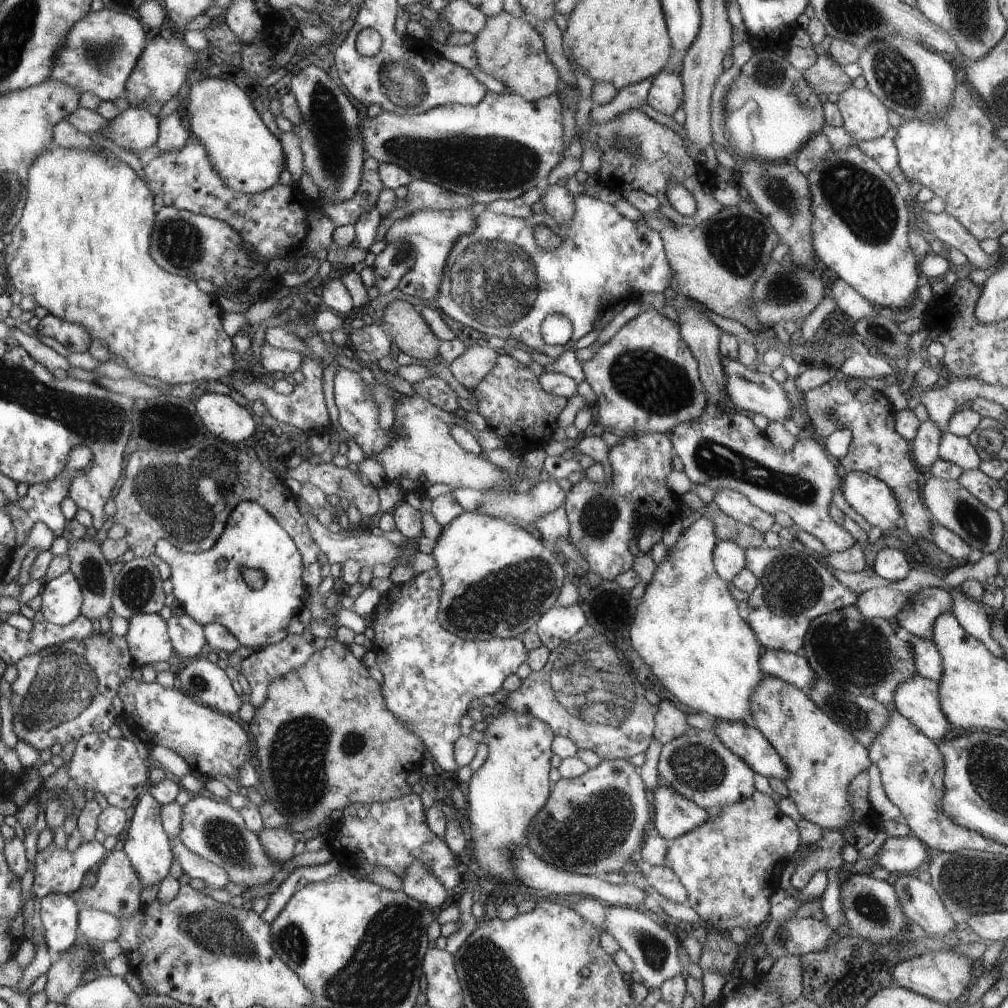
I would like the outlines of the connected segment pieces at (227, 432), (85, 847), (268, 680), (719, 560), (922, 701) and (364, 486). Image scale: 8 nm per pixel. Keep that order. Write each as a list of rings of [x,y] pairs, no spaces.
[[[204,391],[194,398],[195,411],[202,419],[208,434],[238,445],[249,442],[256,432],[252,414],[232,400],[230,395]]]
[[[96,840],[80,843],[72,854],[68,852],[66,847],[60,850],[52,843],[45,852],[40,852],[35,857],[34,864],[36,866],[34,866],[33,873],[35,877],[31,892],[34,892],[38,901],[40,898],[52,893],[72,895],[82,887],[86,872],[98,867],[107,854],[106,848]]]
[[[289,633],[279,643],[265,646],[262,652],[253,653],[242,660],[239,671],[250,684],[250,703],[256,709],[261,707],[275,678],[301,667],[314,651],[314,644],[305,640],[303,635]]]
[[[718,541],[713,550],[713,563],[718,576],[730,582],[746,567],[745,549],[732,541]]]
[[[914,675],[896,686],[891,704],[930,740],[941,742],[956,734],[942,712],[938,682]]]
[[[302,461],[297,468],[289,470],[288,474],[300,484],[305,482],[318,486],[326,497],[337,494],[340,498],[349,500],[355,504],[365,520],[367,516],[380,512],[378,488],[368,478],[349,470],[348,467],[338,467],[332,461],[315,465]]]

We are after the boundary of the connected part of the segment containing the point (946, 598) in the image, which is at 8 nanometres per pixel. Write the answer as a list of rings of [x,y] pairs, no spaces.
[[[928,587],[910,594],[909,603],[896,615],[899,626],[911,635],[930,638],[938,616],[951,612],[952,595],[941,587]]]

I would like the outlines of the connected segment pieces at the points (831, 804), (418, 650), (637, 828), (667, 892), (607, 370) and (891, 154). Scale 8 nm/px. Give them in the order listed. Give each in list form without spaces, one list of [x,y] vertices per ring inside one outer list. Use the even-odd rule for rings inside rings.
[[[766,675],[750,695],[751,724],[774,747],[787,765],[790,777],[785,778],[789,796],[794,800],[802,818],[818,824],[825,830],[838,831],[844,829],[853,820],[853,806],[849,801],[849,786],[852,779],[873,763],[869,750],[854,733],[837,725],[819,706],[806,694],[806,691],[788,684],[782,679]]]
[[[436,569],[427,570],[421,572],[420,574],[416,573],[410,580],[404,583],[396,583],[388,592],[382,593],[379,599],[378,604],[373,609],[374,623],[371,628],[374,629],[375,638],[372,642],[372,650],[374,650],[377,656],[377,668],[382,672],[384,679],[381,684],[381,696],[384,697],[386,708],[405,725],[406,729],[409,729],[410,733],[415,733],[426,745],[428,759],[431,759],[432,762],[436,762],[444,772],[457,772],[460,768],[458,763],[454,758],[454,742],[458,740],[460,736],[460,720],[462,716],[467,714],[469,711],[468,706],[474,698],[484,696],[487,694],[495,694],[496,692],[502,689],[502,682],[510,676],[510,674],[516,674],[518,666],[520,666],[528,658],[529,650],[524,646],[524,643],[519,640],[518,637],[511,639],[501,639],[496,637],[490,639],[489,641],[467,641],[462,637],[451,633],[447,630],[438,620],[438,614],[440,614],[440,602],[441,602],[441,588],[443,587],[443,582],[441,579],[440,573]]]
[[[603,760],[594,769],[572,780],[560,779],[551,783],[551,793],[545,806],[530,820],[526,831],[525,845],[547,865],[577,875],[588,875],[621,871],[622,866],[634,852],[643,845],[646,832],[652,831],[650,800],[646,785],[639,769],[628,763],[629,760]]]
[[[665,865],[653,866],[647,873],[640,871],[639,876],[667,900],[688,905],[687,890],[679,882],[678,876]]]
[[[655,309],[644,312],[624,324],[591,360],[582,364],[584,380],[598,398],[594,410],[599,429],[618,436],[634,435],[640,431],[669,434],[677,424],[697,419],[703,413],[708,402],[699,377],[698,363],[680,336],[680,329],[676,321],[661,316]]]
[[[892,134],[884,137],[878,137],[867,141],[857,141],[856,146],[869,157],[872,157],[887,172],[893,181],[902,189],[907,190],[907,176],[900,168],[898,159],[899,154],[893,141]]]

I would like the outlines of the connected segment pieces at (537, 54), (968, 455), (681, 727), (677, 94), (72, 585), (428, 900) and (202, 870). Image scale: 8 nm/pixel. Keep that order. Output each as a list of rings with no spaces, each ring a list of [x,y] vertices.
[[[506,11],[488,18],[484,28],[474,37],[472,48],[477,58],[479,70],[494,76],[506,86],[507,91],[521,96],[528,102],[557,94],[562,87],[556,67],[546,54],[542,37],[534,24],[522,16],[512,16]]]
[[[948,432],[942,435],[939,458],[959,466],[963,471],[978,469],[982,461],[967,437]]]
[[[661,701],[655,714],[654,738],[663,745],[682,736],[691,726],[687,723],[685,712],[671,701]]]
[[[660,71],[651,82],[647,104],[659,113],[672,115],[685,101],[681,76],[674,71]]]
[[[68,570],[42,583],[41,612],[47,622],[58,626],[70,624],[81,615],[83,594],[78,579]]]
[[[412,861],[407,868],[407,877],[402,882],[402,891],[410,898],[439,911],[452,901],[447,888],[434,879],[429,869],[420,861]]]
[[[178,837],[171,840],[171,847],[174,860],[178,860],[183,876],[189,880],[190,884],[215,890],[224,888],[229,883],[227,874],[219,866],[190,852]]]

